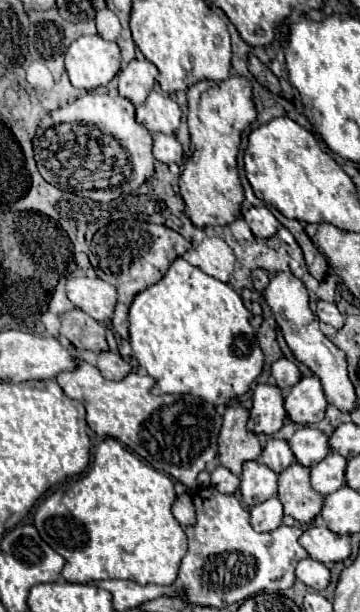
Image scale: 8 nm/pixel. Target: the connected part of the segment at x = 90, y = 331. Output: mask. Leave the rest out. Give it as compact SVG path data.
M70 310L62 314L60 334L68 338L78 350L92 350L96 354L108 350L104 324L96 322L82 310Z

